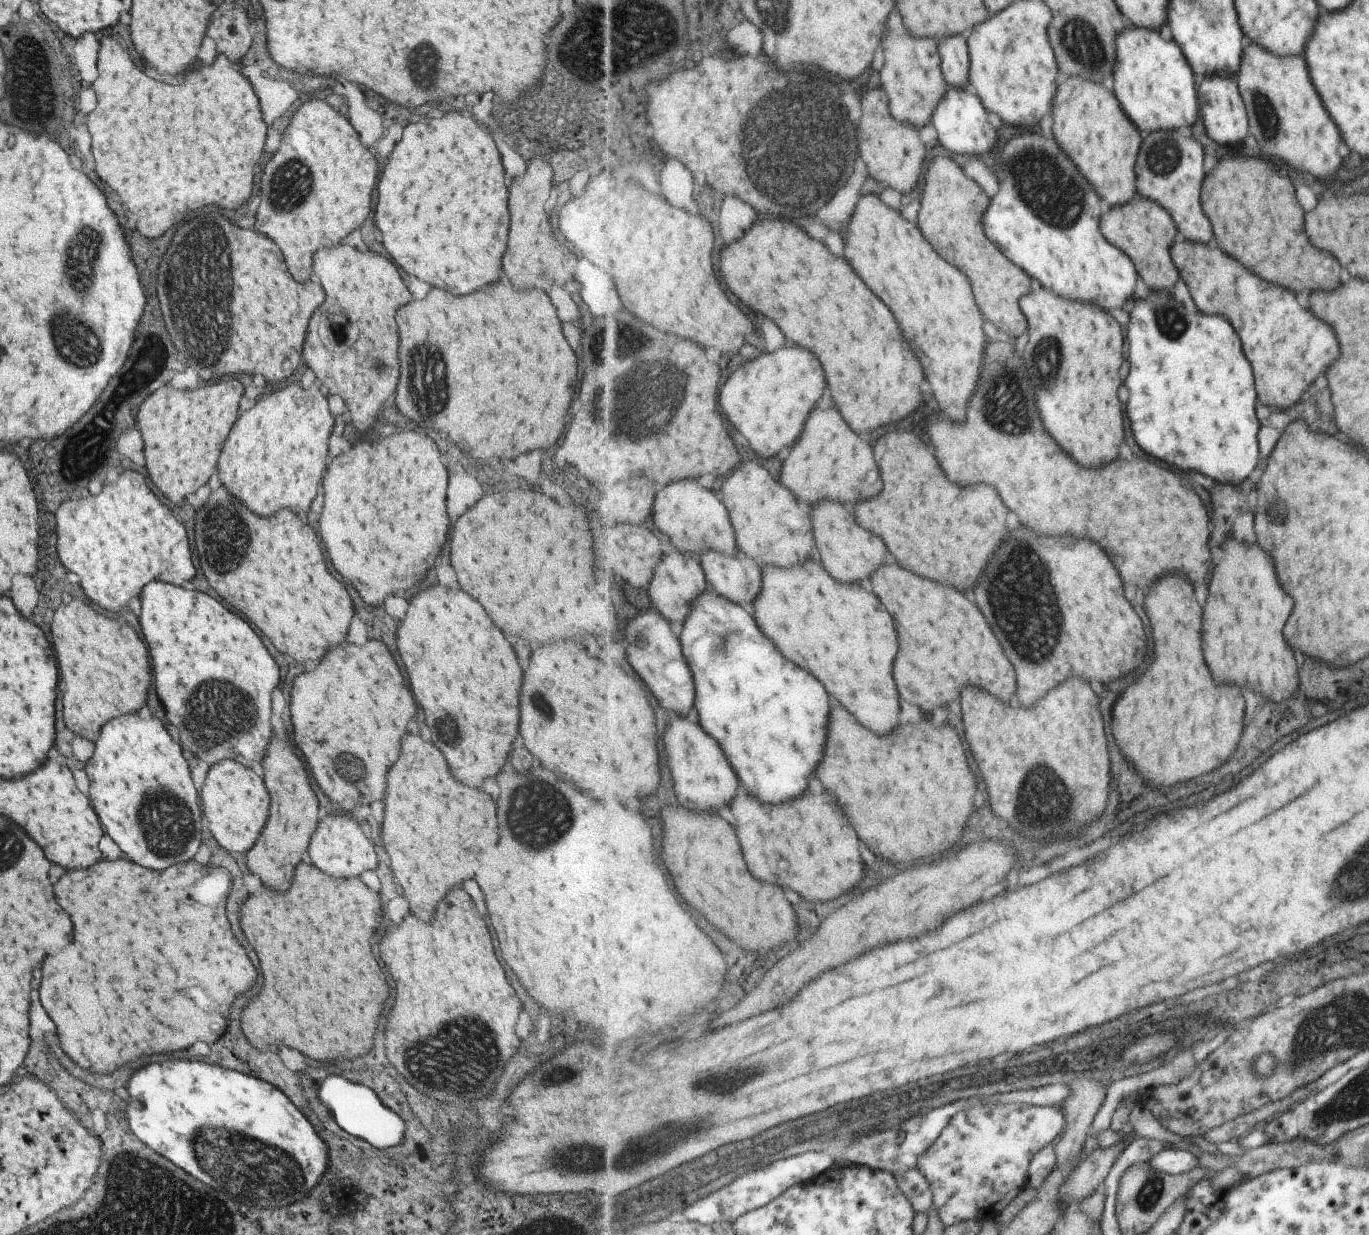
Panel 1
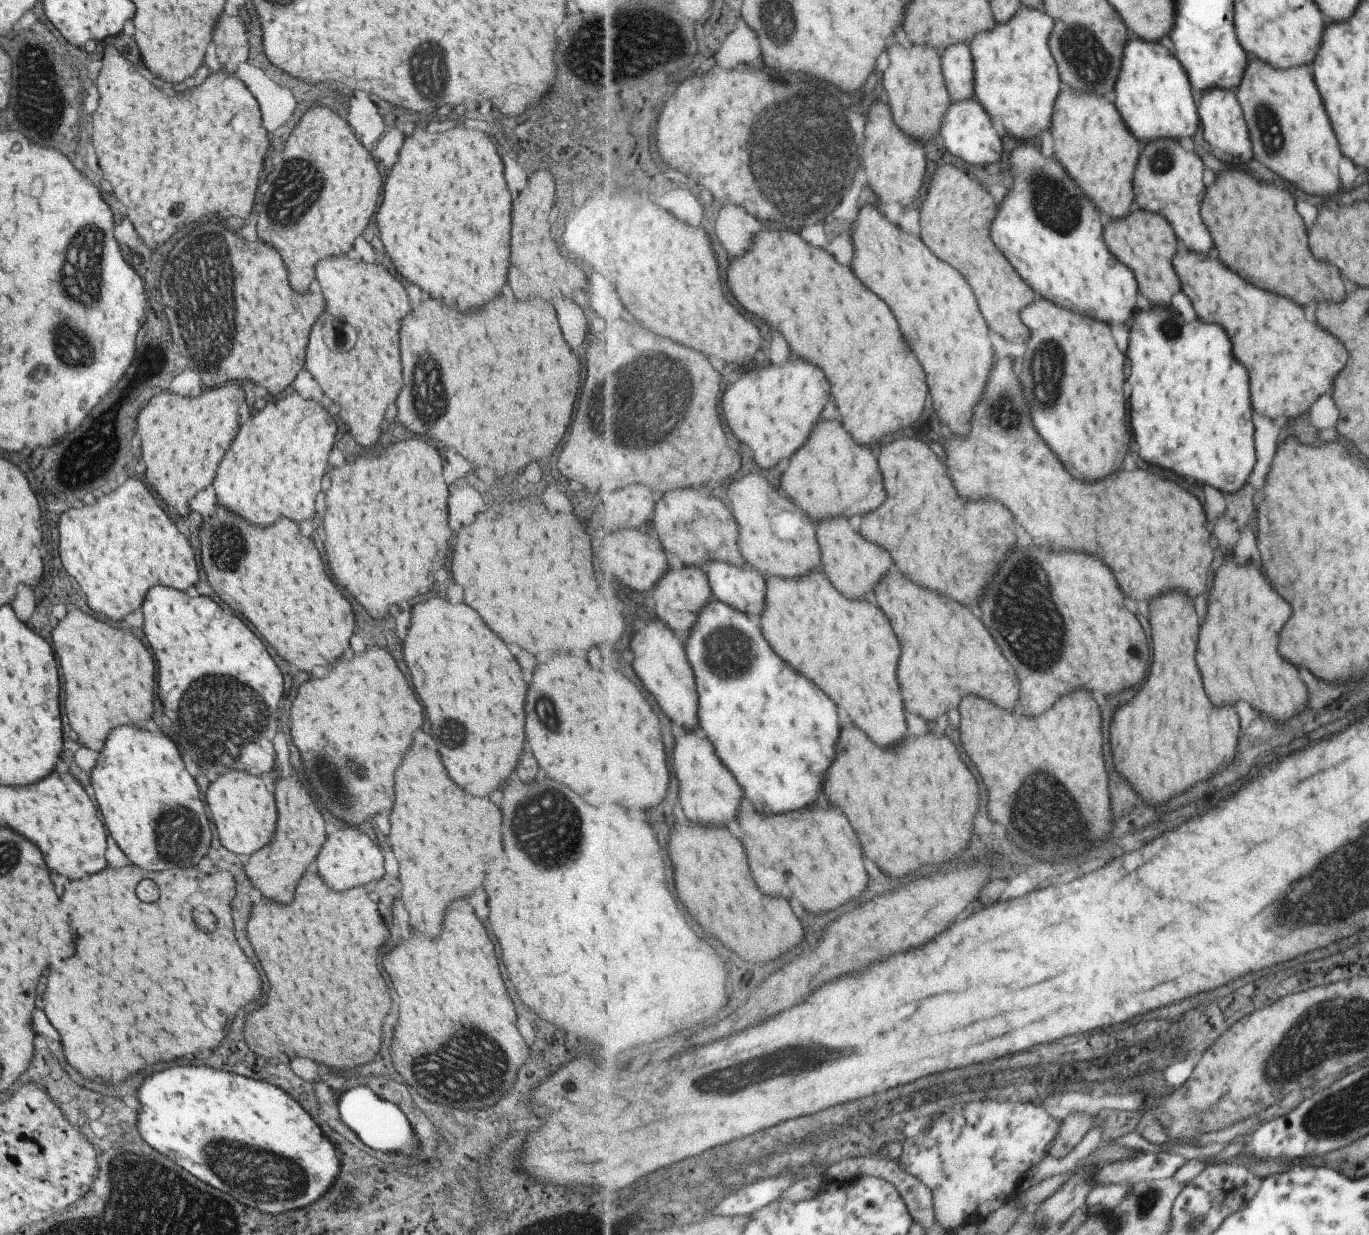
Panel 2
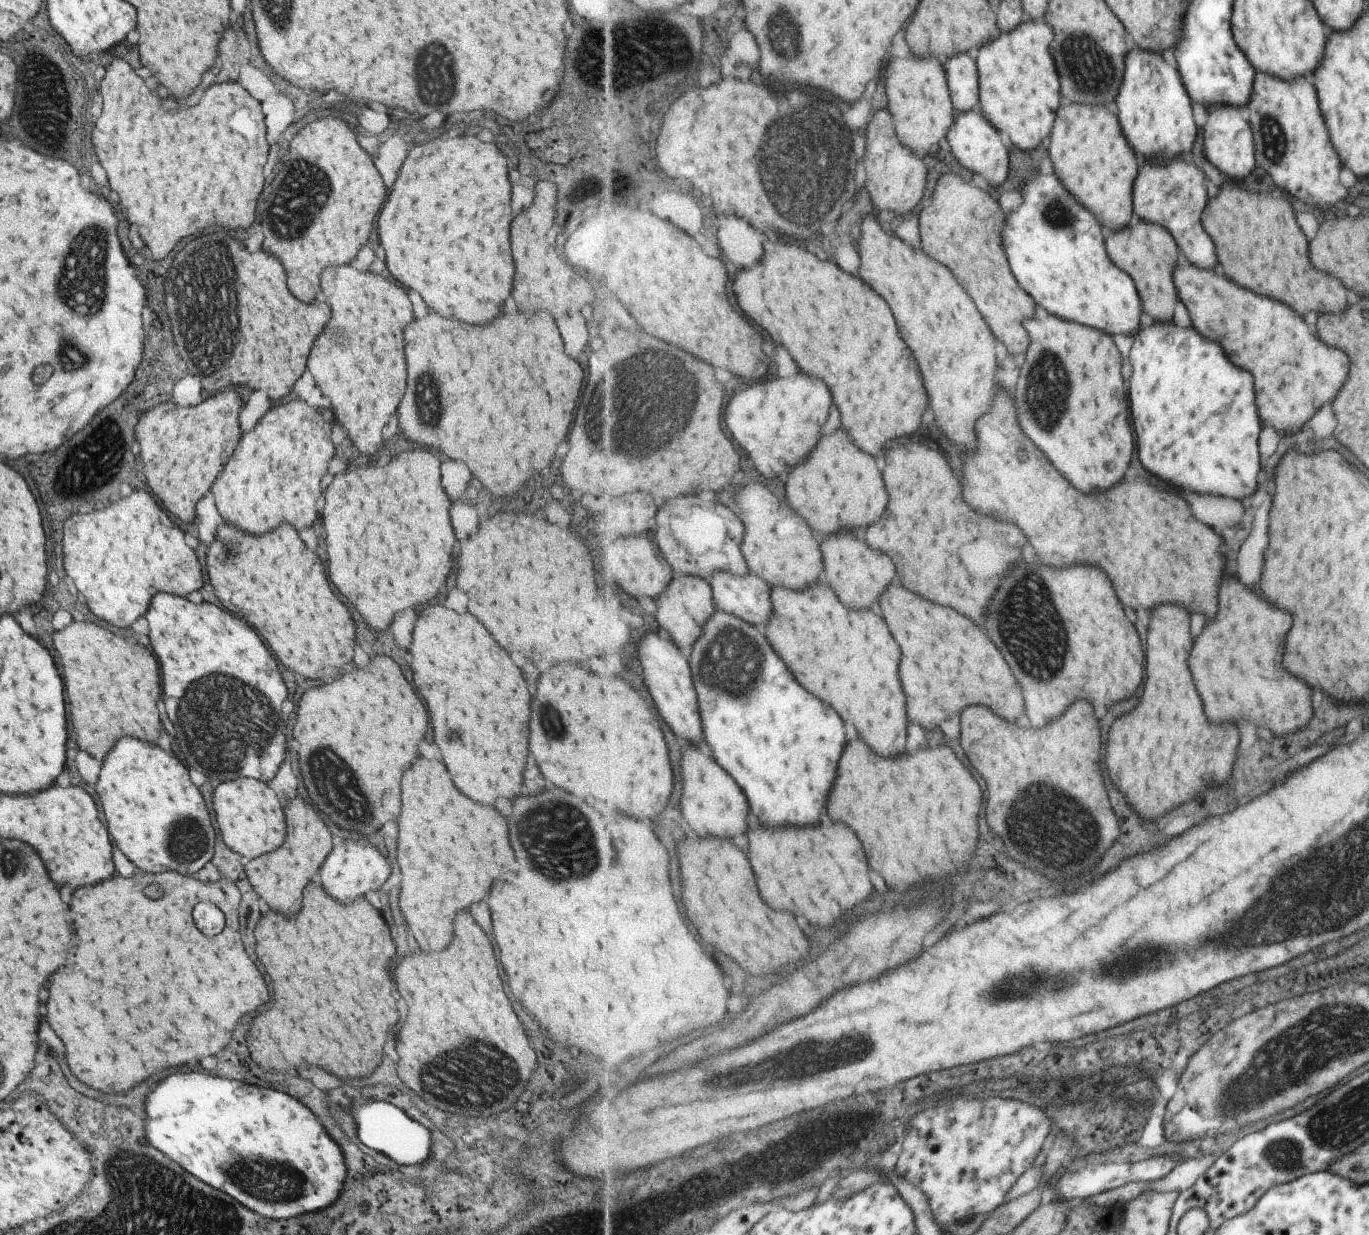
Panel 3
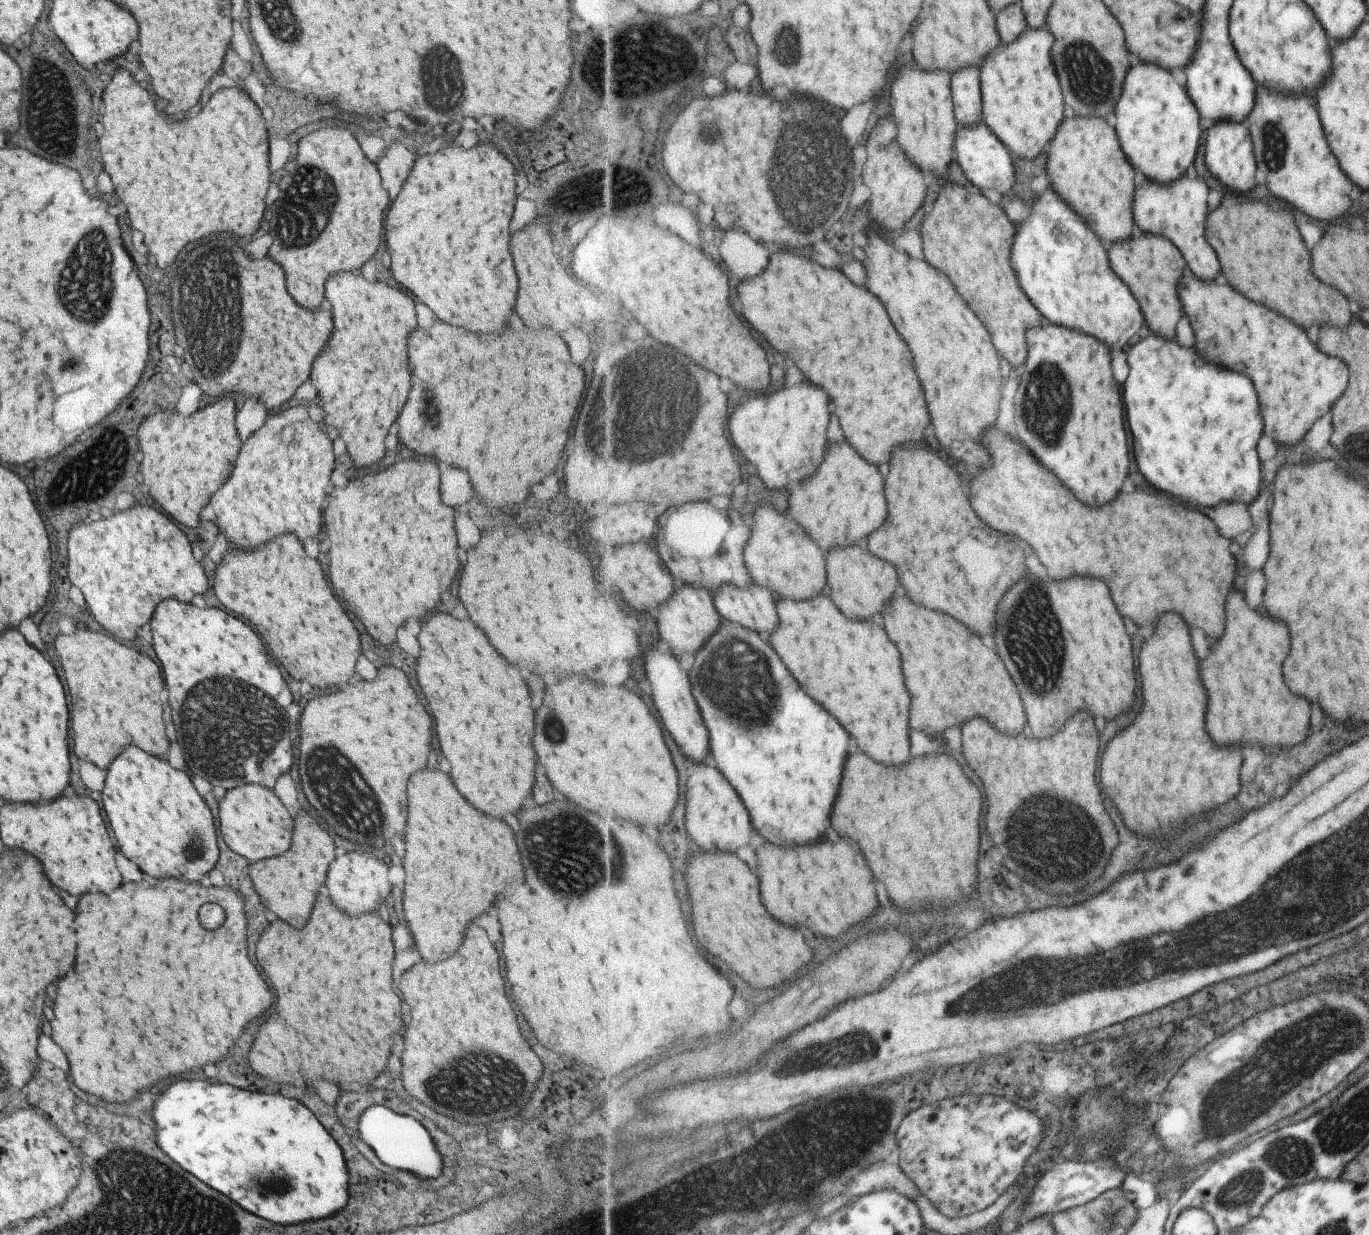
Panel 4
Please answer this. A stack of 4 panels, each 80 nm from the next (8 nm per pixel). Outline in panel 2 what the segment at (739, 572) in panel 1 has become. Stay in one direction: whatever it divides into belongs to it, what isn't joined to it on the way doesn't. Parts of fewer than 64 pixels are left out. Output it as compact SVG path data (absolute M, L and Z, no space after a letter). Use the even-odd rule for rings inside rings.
M711 561L705 570L710 580L712 594L719 601L723 601L734 609L739 609L742 613L747 613L756 619L765 612L767 578L755 567L750 565L738 567L729 563L722 563L721 561Z

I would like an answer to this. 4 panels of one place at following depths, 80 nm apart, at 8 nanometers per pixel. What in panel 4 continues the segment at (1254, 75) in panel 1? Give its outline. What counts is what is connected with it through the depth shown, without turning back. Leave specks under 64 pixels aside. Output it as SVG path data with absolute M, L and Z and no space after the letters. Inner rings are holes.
M1259 85L1258 99L1248 118L1259 170L1267 176L1269 194L1313 220L1331 220L1347 214L1351 184L1343 178L1337 160L1329 152L1311 98L1279 96L1267 90L1270 89Z

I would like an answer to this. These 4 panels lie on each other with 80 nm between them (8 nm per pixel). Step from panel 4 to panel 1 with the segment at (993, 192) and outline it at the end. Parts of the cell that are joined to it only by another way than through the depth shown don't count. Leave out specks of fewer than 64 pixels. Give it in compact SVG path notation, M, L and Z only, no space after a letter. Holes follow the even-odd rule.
M948 88L944 101L936 108L933 124L940 144L955 152L955 154L969 154L969 156L979 157L987 156L987 152L995 152L995 146L999 142L997 130L991 126L989 122L989 114L987 114L986 105L980 99L980 96L972 90Z

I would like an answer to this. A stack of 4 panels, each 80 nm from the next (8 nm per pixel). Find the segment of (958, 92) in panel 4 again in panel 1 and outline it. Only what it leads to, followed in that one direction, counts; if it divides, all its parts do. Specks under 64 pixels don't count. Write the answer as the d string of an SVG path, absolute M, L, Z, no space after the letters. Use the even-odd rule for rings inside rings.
M953 35L939 43L942 71L949 88L970 89L970 45L967 35Z

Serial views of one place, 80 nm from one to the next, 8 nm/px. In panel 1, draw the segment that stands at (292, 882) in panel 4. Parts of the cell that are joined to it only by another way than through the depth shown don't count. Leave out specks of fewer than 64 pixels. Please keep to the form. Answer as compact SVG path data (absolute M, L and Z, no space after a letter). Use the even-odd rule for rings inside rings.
M283 730L281 734L285 736L287 742L281 742L277 738L271 740L267 746L267 754L263 758L261 766L265 772L265 788L267 789L270 805L268 817L255 844L246 852L247 868L251 874L255 874L269 890L275 892L285 892L291 884L291 872L301 860L301 854L307 850L307 842L310 842L311 834L317 826L319 816L317 816L317 798L313 790L309 787L305 768L299 762L295 754L291 754L289 741L291 735L287 735Z

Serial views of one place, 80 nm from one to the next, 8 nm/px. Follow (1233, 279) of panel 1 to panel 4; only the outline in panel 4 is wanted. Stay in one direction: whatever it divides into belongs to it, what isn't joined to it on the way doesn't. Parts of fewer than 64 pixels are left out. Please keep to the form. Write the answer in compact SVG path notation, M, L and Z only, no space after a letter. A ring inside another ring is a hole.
M1189 268L1184 272L1180 291L1184 312L1197 334L1199 352L1207 360L1215 360L1215 364L1223 364L1223 368L1243 372L1255 380L1267 420L1265 434L1275 444L1297 444L1313 422L1343 394L1349 382L1345 364L1317 352L1295 324L1251 302L1229 284L1219 286L1195 278Z

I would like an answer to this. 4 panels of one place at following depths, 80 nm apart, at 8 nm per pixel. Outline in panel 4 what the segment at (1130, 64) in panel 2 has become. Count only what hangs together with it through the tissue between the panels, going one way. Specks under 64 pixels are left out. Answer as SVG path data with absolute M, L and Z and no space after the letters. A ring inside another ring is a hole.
M1141 62L1139 68L1133 68L1127 74L1127 88L1115 112L1117 114L1115 128L1119 128L1117 132L1122 142L1122 149L1142 179L1154 181L1159 185L1172 185L1195 164L1203 130L1199 126L1200 112L1197 112L1197 106L1193 104L1194 100L1189 98L1189 95L1190 93L1185 92L1185 88L1177 84L1175 76L1167 69L1153 65L1145 66L1145 63Z

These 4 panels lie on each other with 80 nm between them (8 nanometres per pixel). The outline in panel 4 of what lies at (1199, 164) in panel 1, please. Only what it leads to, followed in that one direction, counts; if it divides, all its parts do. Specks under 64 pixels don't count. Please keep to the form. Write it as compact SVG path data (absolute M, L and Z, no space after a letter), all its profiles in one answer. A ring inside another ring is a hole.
M1186 174L1172 185L1159 185L1140 178L1134 200L1134 220L1145 233L1167 237L1186 258L1187 268L1201 280L1215 280L1221 272L1219 258L1205 238L1205 222L1209 216L1209 186L1201 178Z

